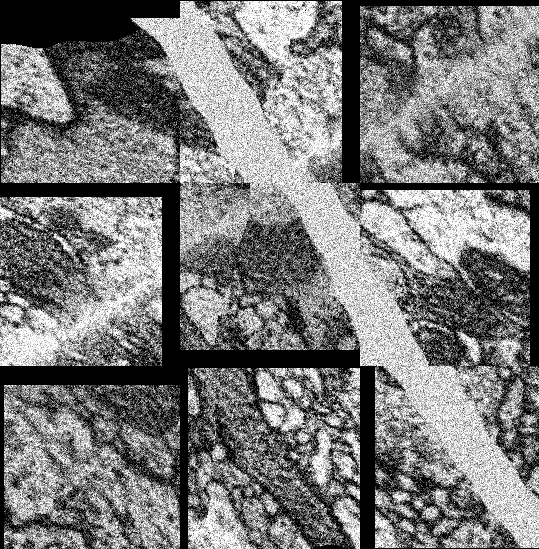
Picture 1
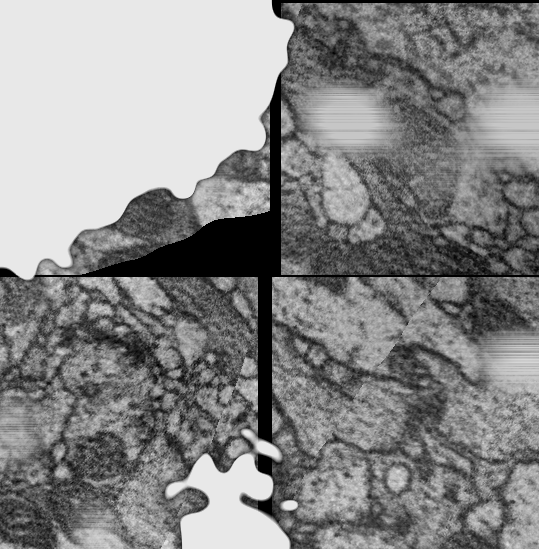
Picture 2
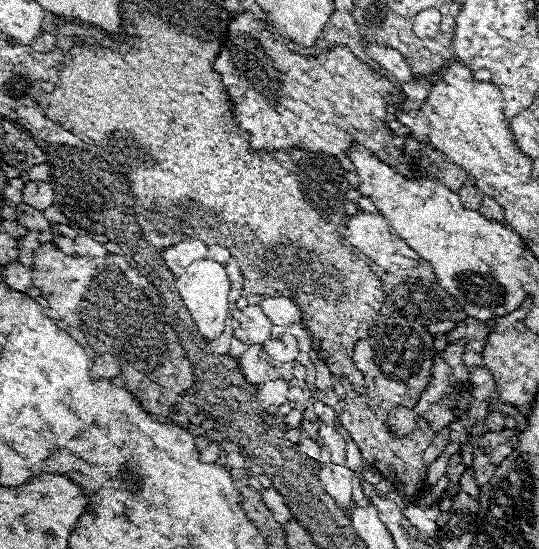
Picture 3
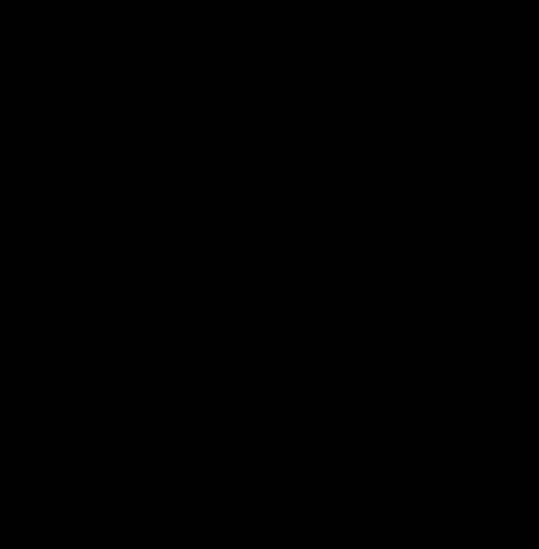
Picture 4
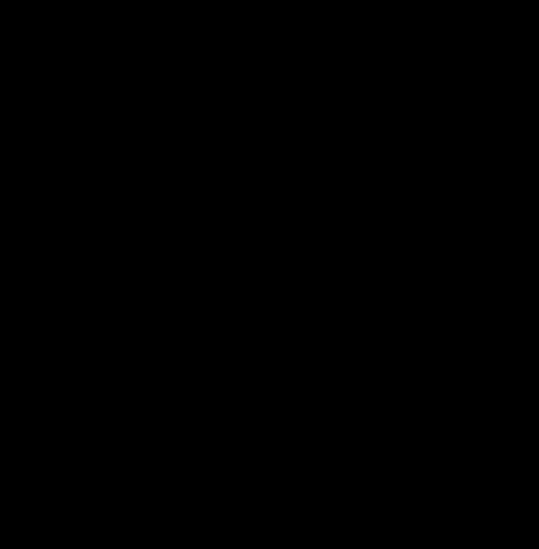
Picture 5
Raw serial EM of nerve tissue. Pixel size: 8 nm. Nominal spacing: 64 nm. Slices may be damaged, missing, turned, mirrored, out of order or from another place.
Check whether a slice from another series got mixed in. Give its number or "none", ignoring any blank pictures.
none

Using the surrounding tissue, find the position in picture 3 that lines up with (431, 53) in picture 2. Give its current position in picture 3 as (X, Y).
(120, 424)

